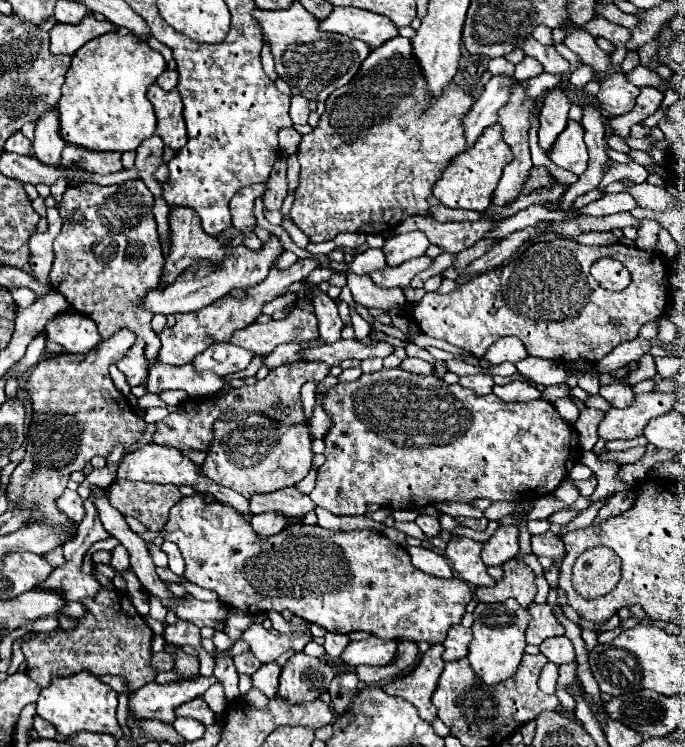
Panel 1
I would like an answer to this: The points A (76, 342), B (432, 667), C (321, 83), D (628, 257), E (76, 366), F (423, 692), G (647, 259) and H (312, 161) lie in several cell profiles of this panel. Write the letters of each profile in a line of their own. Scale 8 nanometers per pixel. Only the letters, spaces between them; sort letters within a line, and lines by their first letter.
A
B F
C
D G
E
H

